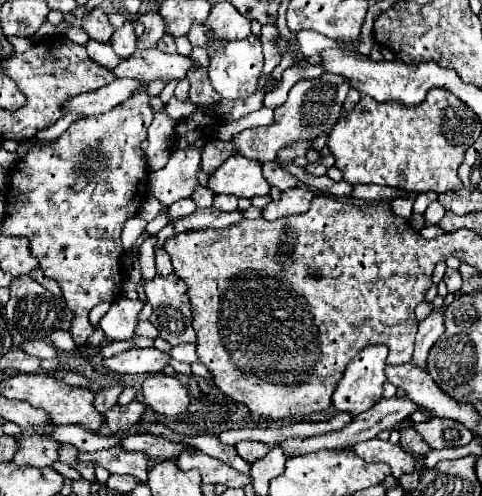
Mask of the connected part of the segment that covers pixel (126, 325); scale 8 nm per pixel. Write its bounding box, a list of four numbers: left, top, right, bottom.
[100,297,142,341]

